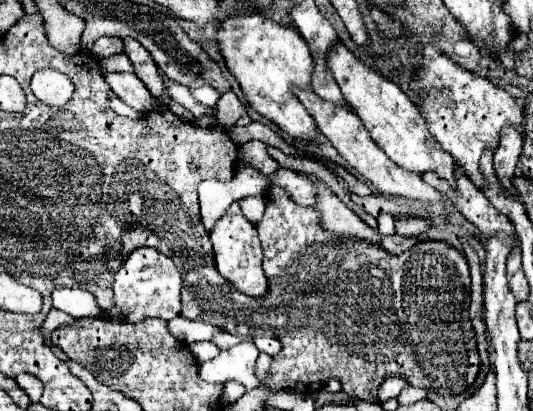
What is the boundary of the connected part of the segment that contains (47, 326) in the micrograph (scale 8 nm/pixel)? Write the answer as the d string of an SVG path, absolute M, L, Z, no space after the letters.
M52 308L52 310L48 312L48 316L46 316L42 328L40 328L40 330L42 330L42 336L44 336L44 338L50 338L52 330L56 330L58 326L64 326L64 324L74 324L76 320L78 320L78 318L66 314L66 312L62 312L62 310Z

